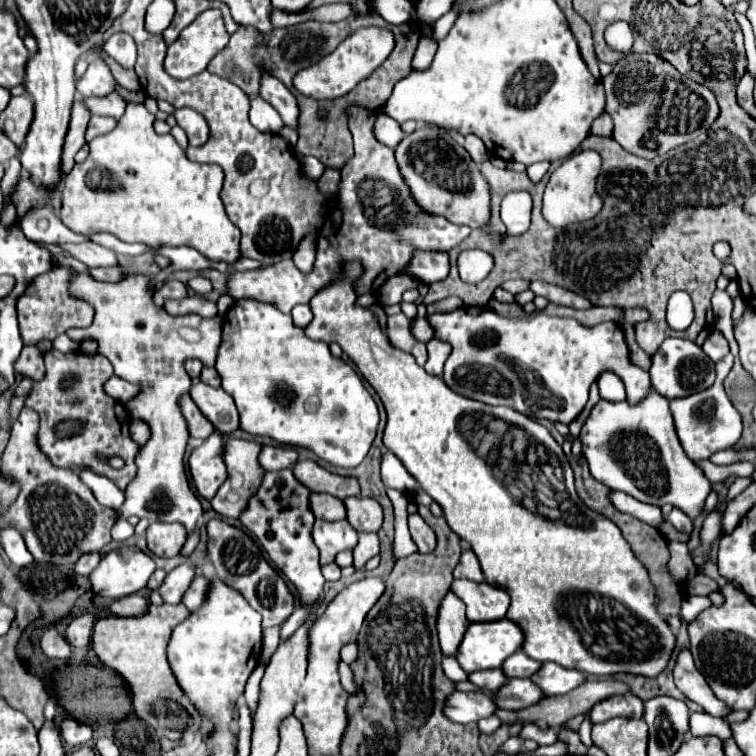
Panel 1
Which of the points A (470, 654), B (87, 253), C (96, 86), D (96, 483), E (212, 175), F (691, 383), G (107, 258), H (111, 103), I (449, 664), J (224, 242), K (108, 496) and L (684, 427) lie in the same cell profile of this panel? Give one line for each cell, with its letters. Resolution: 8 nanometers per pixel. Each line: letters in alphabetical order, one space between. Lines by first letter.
A
B G
C
D K
E J
F
H
I
L

